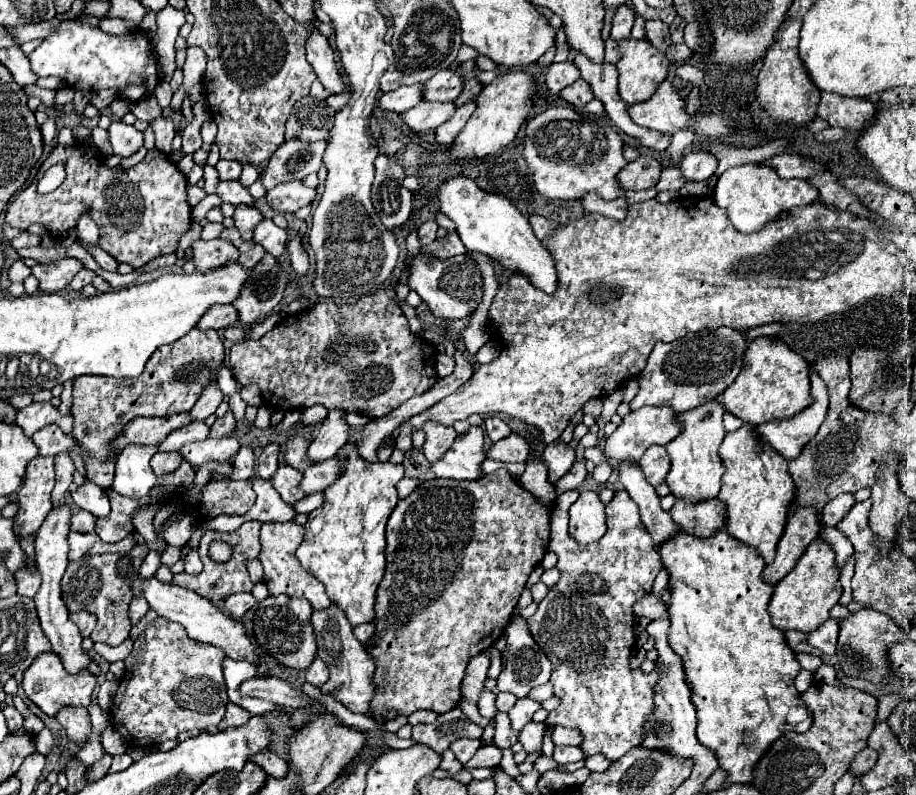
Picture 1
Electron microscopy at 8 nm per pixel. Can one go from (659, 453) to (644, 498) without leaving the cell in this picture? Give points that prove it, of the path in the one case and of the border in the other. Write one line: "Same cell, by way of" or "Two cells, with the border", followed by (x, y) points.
Two cells, with the border (637, 463), (642, 470), (644, 479), (655, 488)

